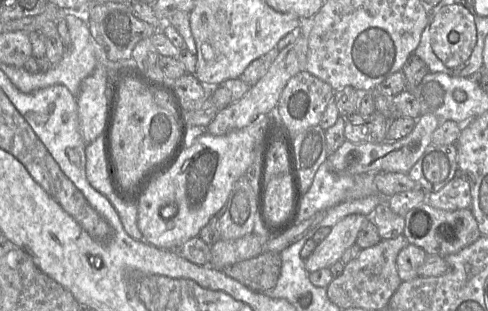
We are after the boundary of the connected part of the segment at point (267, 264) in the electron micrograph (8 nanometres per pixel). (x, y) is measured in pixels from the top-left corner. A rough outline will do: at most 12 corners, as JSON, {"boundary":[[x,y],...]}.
{"boundary":[[261,252],[221,271],[252,291],[275,287],[280,254]]}

